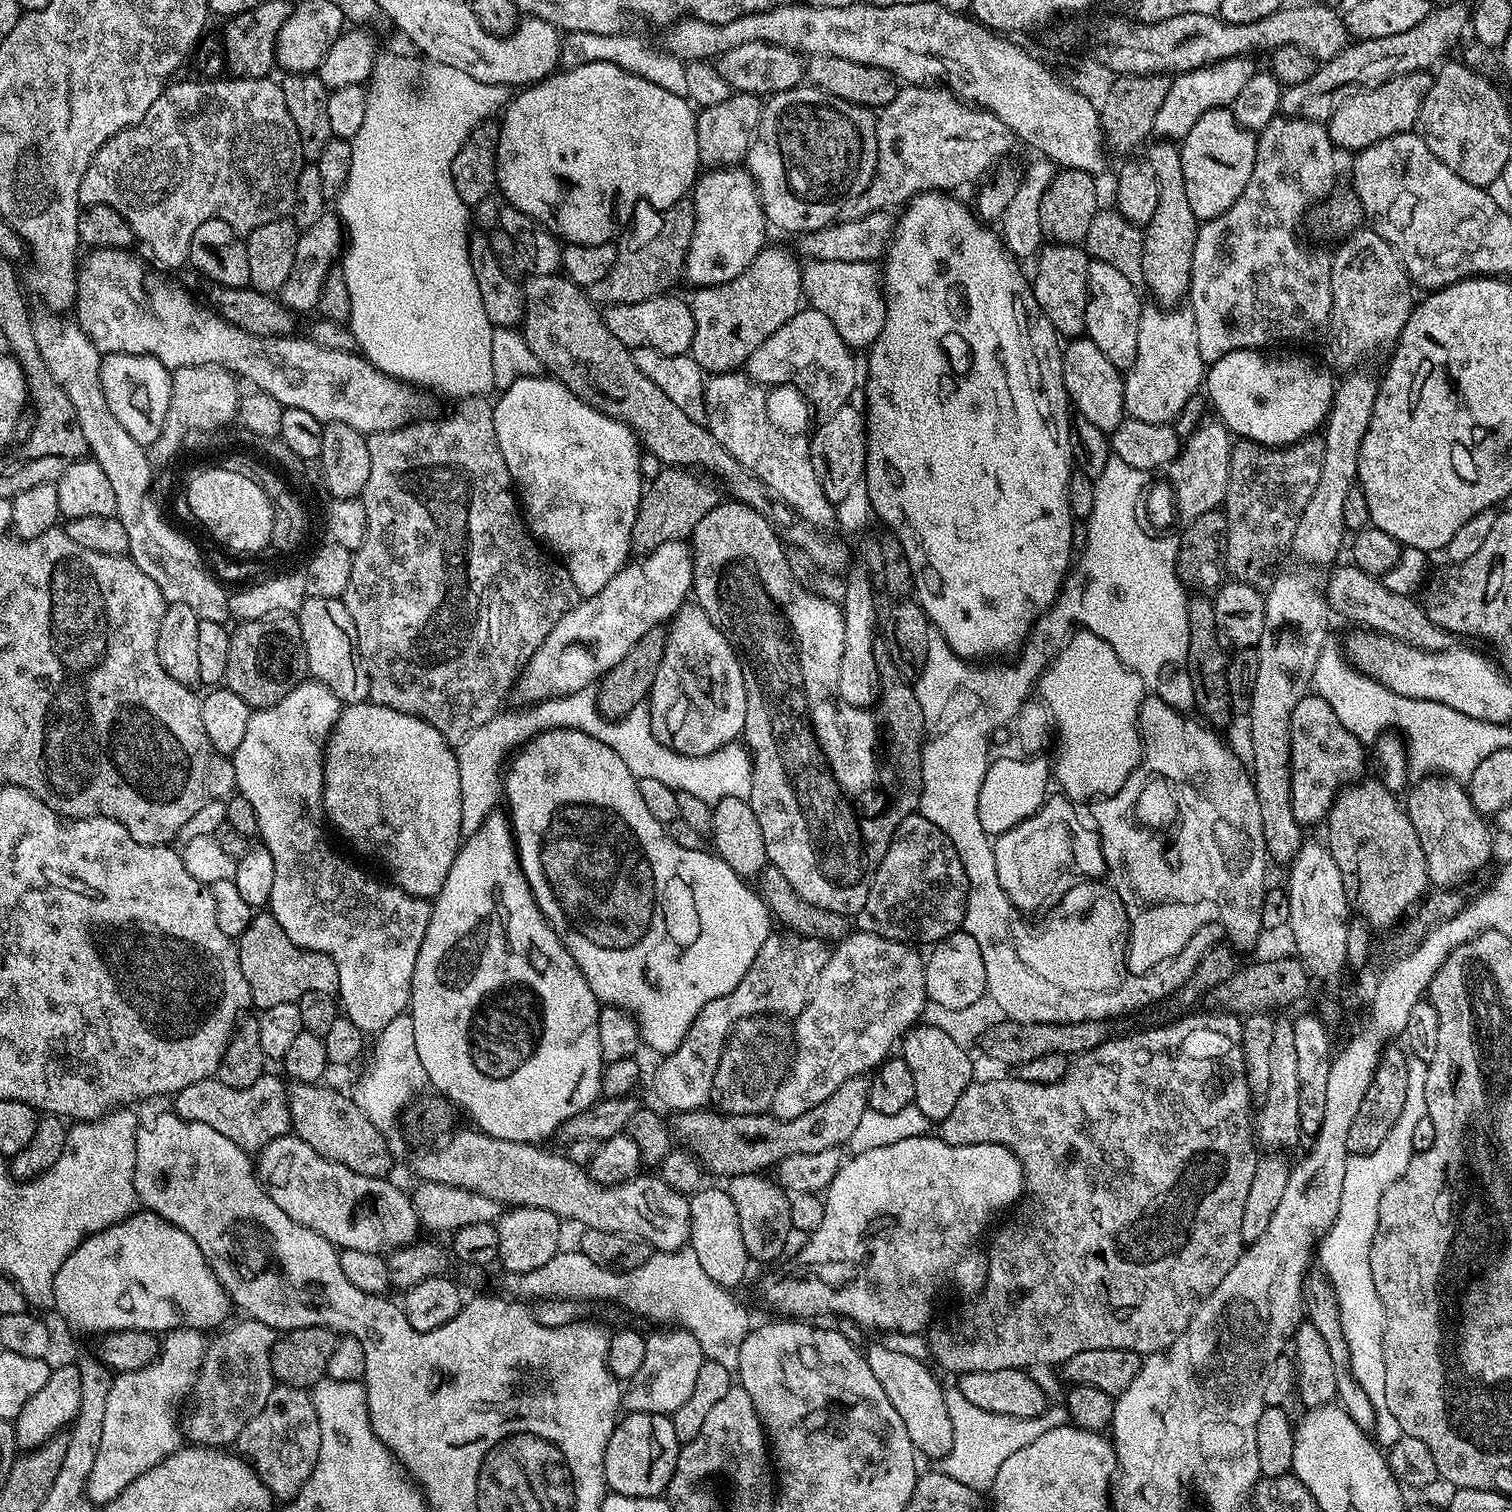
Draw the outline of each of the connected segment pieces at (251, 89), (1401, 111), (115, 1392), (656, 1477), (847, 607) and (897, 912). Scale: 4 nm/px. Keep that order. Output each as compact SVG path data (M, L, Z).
M263 76L262 78L227 78L228 80L216 80L220 78L204 78L208 80L184 80L181 84L172 82L164 89L164 93L154 102L154 106L150 106L150 110L146 110L146 114L134 126L123 128L118 134L114 134L114 138L110 138L100 149L98 154L94 154L94 158L90 162L90 166L86 170L86 174L82 178L82 186L80 187L80 202L81 205L87 206L90 204L105 204L114 210L118 210L118 214L122 214L122 218L126 218L126 222L130 222L130 230L134 230L137 241L142 245L145 244L150 251L156 255L156 260L160 264L165 264L168 268L185 267L188 264L188 247L190 246L190 238L194 238L194 230L198 230L198 226L202 226L202 222L207 220L221 220L230 225L235 232L247 234L254 231L258 226L266 226L266 222L274 222L275 220L285 219L291 213L294 206L294 194L298 186L298 174L304 168L306 163L302 154L302 146L298 142L298 130L294 130L294 118L290 118L290 110L286 110L286 98L282 98L282 90L279 83L275 79Z
M1431 71L1411 72L1405 76L1395 76L1375 88L1356 90L1348 94L1353 96L1346 97L1341 104L1339 101L1332 109L1332 117L1326 122L1332 143L1337 149L1349 148L1349 153L1355 154L1374 146L1374 142L1382 142L1382 138L1413 131L1422 110L1422 102L1432 85L1432 78Z
M174 1328L161 1339L160 1353L156 1360L142 1370L122 1372L113 1375L110 1394L106 1398L106 1422L102 1422L102 1446L98 1446L98 1458L94 1458L94 1470L88 1479L86 1489L89 1500L97 1506L110 1503L134 1478L141 1476L146 1470L158 1466L170 1454L174 1454L182 1446L182 1420L176 1417L176 1407L187 1401L190 1389L196 1383L196 1377L204 1366L206 1359L206 1336L198 1328Z
M627 1413L610 1434L610 1442L606 1442L604 1483L607 1491L618 1496L633 1496L634 1498L660 1496L667 1489L670 1478L674 1474L681 1447L678 1438L674 1434L671 1415L662 1413Z
M860 566L854 568L847 573L848 581L842 584L846 642L842 646L842 666L838 666L838 690L840 699L850 702L852 709L871 709L880 698L880 670L874 658L874 646L878 642L877 593L873 589L869 573Z
M913 814L900 823L898 830L894 830L890 846L874 874L874 882L870 882L866 906L862 906L862 910L856 913L854 924L859 931L878 934L882 938L905 942L925 940L928 946L932 946L936 941L945 940L950 934L963 929L967 909L968 879L958 850L949 842L948 835L934 826L934 822Z

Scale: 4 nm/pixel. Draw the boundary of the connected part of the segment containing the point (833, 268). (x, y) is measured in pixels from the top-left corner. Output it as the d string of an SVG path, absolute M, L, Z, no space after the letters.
M817 260L803 269L803 299L814 310L826 314L830 322L834 322L834 330L842 334L842 342L846 342L853 350L867 350L882 334L882 326L886 322L886 302L882 287L882 272L872 262L830 262Z

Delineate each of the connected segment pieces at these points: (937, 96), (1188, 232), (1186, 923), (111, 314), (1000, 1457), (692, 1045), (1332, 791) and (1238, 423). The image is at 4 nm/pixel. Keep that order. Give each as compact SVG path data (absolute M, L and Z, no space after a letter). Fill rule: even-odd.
M914 84L911 86L904 86L899 89L894 98L894 102L890 102L880 113L876 122L876 133L878 134L878 162L876 163L876 173L870 183L868 183L868 189L865 192L861 192L860 195L854 197L854 199L848 203L846 209L847 215L853 220L860 220L866 214L871 212L883 212L885 210L895 209L897 206L903 206L912 199L913 196L917 196L920 192L935 192L937 190L956 190L952 188L960 188L963 184L968 184L971 180L979 181L984 171L987 173L989 169L993 167L1008 151L1011 150L1012 144L1014 145L1014 134L1009 130L1001 120L998 119L993 112L986 112L982 108L975 107L967 102L961 102L957 97L953 96L951 91L944 86L929 86L928 84Z
M1163 138L1157 144L1147 145L1146 159L1158 178L1158 207L1154 218L1143 229L1142 274L1147 291L1152 291L1157 301L1164 306L1176 306L1189 295L1192 287L1192 263L1198 221L1186 195L1186 177L1182 174L1180 149L1173 141Z
M1206 899L1173 900L1137 911L1129 923L1128 954L1125 957L1127 971L1133 976L1141 976L1154 966L1172 960L1202 925L1217 922L1218 906ZM1134 964L1138 964L1140 970L1134 970Z
M93 248L85 253L76 269L74 319L101 354L125 352L135 356L152 356L169 370L195 364L226 368L239 379L249 380L253 389L278 398L285 408L307 410L324 424L345 423L365 434L394 430L403 424L413 423L417 418L433 415L433 397L427 391L417 390L413 385L379 372L369 360L355 351L326 350L318 347L311 338L296 340L295 335L255 336L223 320L207 303L199 304L182 285L156 272L148 272L143 258L135 256L135 251L126 248Z
M949 1387L944 1394L946 1402L946 1414L950 1416L952 1427L952 1445L946 1455L942 1457L942 1471L950 1478L962 1482L962 1486L970 1486L977 1490L991 1489L994 1478L1006 1462L1015 1452L1030 1446L1037 1438L1042 1438L1046 1430L1063 1428L1069 1423L1067 1407L1049 1406L1042 1414L1034 1418L1014 1418L1004 1414L994 1414L981 1410L980 1407L966 1402L962 1398L959 1387Z
M787 930L773 931L766 942L762 942L762 950L758 950L758 958L750 962L750 970L746 970L742 982L738 982L730 994L722 994L722 998L706 1002L706 1006L698 1010L694 1022L690 1022L690 1030L686 1030L682 1046L661 1059L664 1061L652 1076L653 1094L671 1110L703 1109L707 1105L704 1103L713 1099L714 1074L732 1027L739 1020L761 1014L781 1018L799 1016L808 1004L812 987L822 974L829 955L830 948L825 941Z
M1309 694L1294 706L1292 715L1292 801L1294 818L1301 826L1316 824L1327 817L1336 796L1349 784L1355 784L1365 775L1365 745L1338 722L1338 714L1330 710L1330 702Z
M1243 348L1215 360L1206 372L1207 399L1211 411L1213 408L1217 412L1213 413L1221 424L1227 426L1233 437L1252 440L1268 448L1287 448L1290 444L1308 439L1327 421L1328 413L1332 410L1334 379L1322 365L1304 356L1264 355L1268 354L1254 348Z

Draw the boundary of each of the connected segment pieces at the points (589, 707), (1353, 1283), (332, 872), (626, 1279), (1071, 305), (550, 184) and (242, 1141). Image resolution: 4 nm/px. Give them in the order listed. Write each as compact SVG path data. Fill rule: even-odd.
M590 687L565 696L552 696L549 700L516 711L520 712L501 710L455 745L458 786L462 786L461 837L467 838L476 833L478 826L482 826L489 813L499 805L496 803L501 803L502 769L509 757L538 734L559 728L579 730L590 734L590 738L598 738L598 742L606 742L606 746L610 746L610 750L614 750L614 754L626 762L630 774L634 774L637 780L658 778L658 782L666 782L666 786L675 788L677 792L694 794L694 798L702 798L708 804L715 805L722 798L748 801L752 793L752 758L743 743L727 744L714 750L714 754L705 756L678 756L674 750L662 746L662 742L654 738L647 703L634 706L630 714L618 720L605 720L596 701L596 688Z
M1418 1059L1408 1061L1408 1073L1406 1074L1406 1106L1402 1106L1402 1118L1386 1134L1382 1146L1370 1154L1361 1156L1349 1155L1346 1162L1346 1175L1342 1182L1342 1202L1338 1205L1338 1218L1328 1227L1318 1244L1318 1268L1324 1273L1324 1277L1330 1282L1334 1290L1334 1298L1338 1298L1338 1314L1342 1318L1342 1334L1346 1336L1348 1347L1348 1371L1358 1382L1358 1386L1366 1392L1366 1398L1376 1411L1376 1427L1374 1436L1381 1445L1387 1446L1398 1442L1402 1434L1394 1414L1386 1406L1386 1358L1382 1358L1382 1338L1386 1326L1386 1314L1382 1310L1382 1298L1378 1298L1378 1290L1374 1290L1374 1278L1370 1275L1370 1242L1374 1242L1374 1230L1378 1226L1378 1202L1382 1202L1382 1194L1406 1174L1406 1166L1410 1166L1413 1158L1412 1139L1414 1138L1414 1126L1422 1122L1422 1118L1428 1115L1426 1106L1426 1078L1430 1071L1429 1065Z
M305 682L299 684L282 702L278 702L269 708L255 709L249 715L246 722L246 734L242 737L242 743L238 745L238 750L231 753L234 762L234 774L238 774L236 791L239 795L254 806L254 814L258 814L258 836L262 841L264 848L270 850L271 856L274 857L274 890L270 890L270 898L267 907L270 909L272 916L286 930L286 935L290 942L302 946L306 950L318 950L326 954L338 966L338 982L340 991L338 993L338 1004L342 1009L343 1015L354 1022L365 1034L378 1034L396 1016L405 1015L409 1011L410 1001L412 999L412 979L414 978L414 966L418 962L418 950L422 946L422 938L426 938L426 926L430 922L432 913L431 903L423 896L412 896L409 892L403 892L401 888L396 887L391 882L383 884L380 880L375 880L372 876L367 876L362 869L356 864L351 864L344 856L339 856L332 849L332 844L328 841L328 836L324 833L324 824L326 828L326 813L324 810L324 745L328 742L328 736L332 732L332 726L336 723L337 718L342 711L342 701L338 699L325 684L315 682Z
M685 1246L677 1252L653 1251L652 1256L646 1258L642 1266L634 1266L634 1270L615 1272L613 1268L604 1268L604 1280L620 1280L620 1288L604 1288L605 1305L617 1304L644 1320L665 1320L665 1325L679 1326L698 1340L704 1360L738 1369L738 1354L754 1321L729 1289L714 1283L702 1270L692 1247Z
M1048 242L1035 257L1036 273L1031 273L1032 293L1046 318L1064 338L1085 335L1086 302L1088 301L1088 266L1090 257L1083 247L1074 244Z
M590 62L577 68L557 70L544 80L521 87L517 92L520 93L517 96L515 93L509 99L498 120L500 137L496 147L496 188L508 199L505 201L511 207L537 220L561 241L569 244L607 244L615 241L615 236L627 226L640 200L645 200L652 208L663 210L674 206L691 193L702 165L698 158L696 112L685 97L670 94L670 90L662 90L662 86L654 86L654 82L646 82L646 78L630 74L630 70L622 70L622 66L614 66L610 62Z
M265 1074L258 1078L258 1082L254 1082L254 1086L245 1088L226 1086L215 1078L194 1082L194 1086L186 1086L181 1092L175 1093L174 1111L184 1120L202 1122L202 1126L218 1130L218 1134L230 1138L230 1142L249 1154L259 1153L261 1148L265 1148L279 1136L289 1135L292 1127L288 1088L285 1081L277 1076Z

